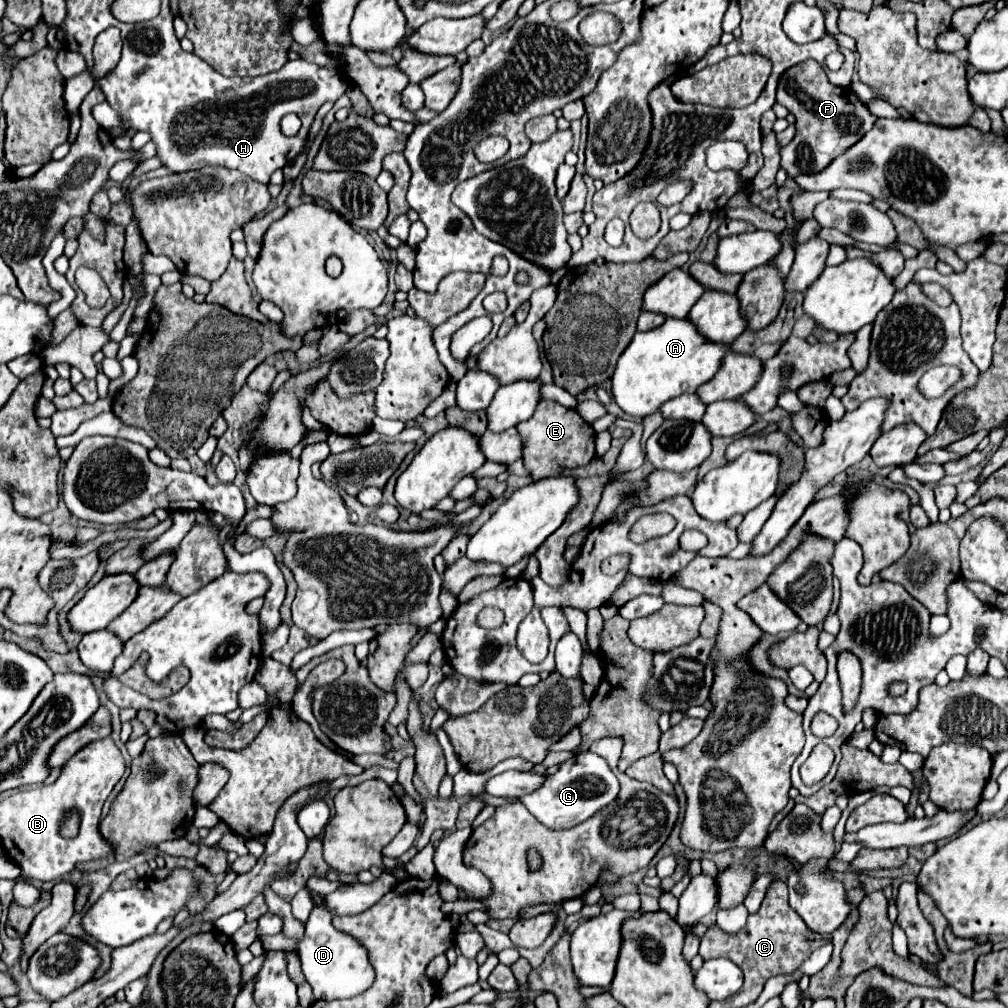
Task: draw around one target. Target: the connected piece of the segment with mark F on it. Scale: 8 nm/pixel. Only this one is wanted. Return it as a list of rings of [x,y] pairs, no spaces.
[[[812,59],[802,61],[782,73],[776,101],[796,117],[796,135],[786,147],[780,149],[780,167],[788,173],[788,177],[822,171],[836,155],[870,131],[876,121],[876,117],[866,109],[852,89],[834,87],[828,81],[822,65]]]

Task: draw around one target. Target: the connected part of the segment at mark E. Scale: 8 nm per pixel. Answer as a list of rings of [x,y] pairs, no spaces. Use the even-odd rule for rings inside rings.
[[[540,401],[532,419],[520,423],[516,429],[522,437],[522,461],[532,481],[560,477],[566,469],[584,467],[596,457],[594,429],[578,415],[576,409],[566,409],[554,401]]]

